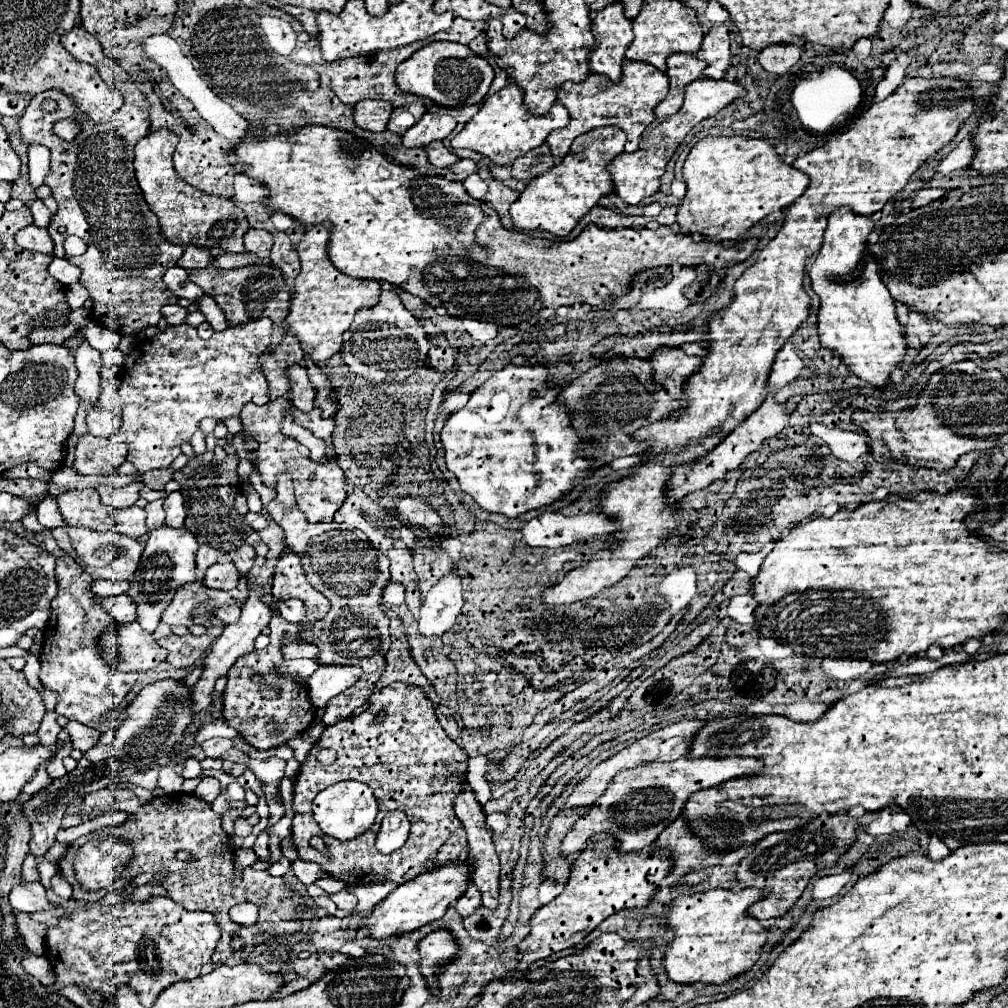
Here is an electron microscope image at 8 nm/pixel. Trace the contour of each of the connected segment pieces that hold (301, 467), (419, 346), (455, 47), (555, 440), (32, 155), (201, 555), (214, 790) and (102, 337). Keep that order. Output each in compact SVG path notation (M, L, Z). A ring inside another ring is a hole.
M278 397L278 399L268 401L262 407L258 407L254 403L246 403L242 413L240 413L240 419L242 419L244 431L248 435L252 435L258 443L256 469L262 477L262 483L266 487L276 489L278 475L282 475L282 473L290 475L290 479L294 481L296 503L304 511L306 519L308 521L332 521L334 513L342 507L342 503L346 499L346 475L338 465L336 451L334 451L334 445L332 445L332 431L336 427L336 413L324 419L318 403L314 403L312 411L304 413L304 411L296 409L286 397ZM286 413L290 413L298 425L302 425L306 429L314 429L316 437L324 441L324 445L326 445L326 461L324 463L312 463L304 445L300 445L296 439L290 439L282 433L282 421L284 421Z
M382 291L380 301L374 307L360 309L344 333L342 343L342 359L348 365L350 373L378 383L378 381L404 381L416 373L418 367L424 365L428 357L428 337L418 323L410 315L410 311L402 305L400 297L394 291Z
M434 41L418 49L412 57L402 61L396 69L396 85L404 93L426 97L444 107L464 107L476 105L488 93L494 79L492 67L470 51L468 45L452 41Z
M506 365L480 385L468 403L450 415L442 429L442 447L446 451L446 467L456 475L460 489L468 493L484 511L518 517L530 509L550 505L568 493L576 479L588 477L594 461L578 455L580 437L570 427L564 407L552 403L558 391L546 385L548 373L540 365Z
M32 145L28 149L28 183L32 187L38 187L44 183L44 177L50 169L50 153L42 145Z
M200 545L198 553L196 553L196 565L198 565L198 569L206 571L208 567L212 567L216 563L216 559L218 559L218 551L216 549L212 549L208 545Z
M202 777L196 791L194 791L194 795L208 801L208 803L212 803L220 795L220 791L222 791L222 787L220 787L220 781L216 777Z
M90 321L90 323L88 323L86 327L82 327L80 331L82 331L84 339L86 339L96 351L100 351L100 353L104 353L104 351L108 351L108 349L116 349L118 343L120 343L120 335L118 335L118 333L108 331L106 327L102 327L102 325L94 323L94 321Z

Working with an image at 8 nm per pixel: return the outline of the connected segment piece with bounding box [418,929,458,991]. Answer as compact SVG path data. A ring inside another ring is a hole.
M438 929L418 943L418 951L422 957L420 973L426 977L428 987L432 991L436 991L436 987L438 987L436 979L434 979L436 969L442 967L444 963L448 963L448 959L452 959L454 955L458 955L456 943L446 929Z

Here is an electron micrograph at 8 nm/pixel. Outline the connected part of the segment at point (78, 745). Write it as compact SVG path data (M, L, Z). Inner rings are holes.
M68 721L68 723L64 725L64 731L68 731L68 735L70 735L72 747L74 747L74 749L80 749L82 753L86 753L86 751L88 751L90 747L94 747L96 741L98 741L98 737L96 737L98 729L86 727L86 725L78 723L78 721Z

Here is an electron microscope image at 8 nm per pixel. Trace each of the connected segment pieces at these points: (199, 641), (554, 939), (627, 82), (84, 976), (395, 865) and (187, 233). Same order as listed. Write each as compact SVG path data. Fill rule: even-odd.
M212 625L200 637L194 637L194 635L184 635L184 637L170 635L170 637L160 639L160 645L164 649L168 649L168 663L172 667L176 667L176 669L192 667L202 657L202 653L206 653L208 647L216 641L216 637L222 633L222 629L224 627L220 627L220 625Z
M610 837L610 849L602 841L590 841L588 847L578 855L578 859L570 867L570 877L564 885L564 891L552 899L548 905L540 907L532 919L530 919L530 933L522 939L518 945L518 951L522 953L524 961L538 961L544 959L552 953L558 953L568 947L576 947L578 943L584 941L584 937L596 929L596 925L602 923L602 919L610 917L612 913L624 909L624 907L644 907L652 899L652 891L660 885L660 881L668 875L670 869L670 853L660 851L660 853L628 853L628 855L616 855L612 851L612 837Z
M626 61L622 65L620 83L610 83L602 75L594 75L594 73L590 73L586 77L586 81L582 81L582 83L566 81L558 91L558 103L562 103L568 109L570 125L564 129L552 131L548 135L546 143L550 147L552 157L562 159L578 135L582 135L594 127L602 127L602 125L620 127L628 135L626 151L636 151L642 131L646 129L648 123L652 123L656 119L652 113L652 107L656 107L658 101L662 101L666 97L666 93L668 93L668 75L642 61Z
M130 881L122 891L122 903L116 905L106 905L104 901L80 901L74 897L66 901L64 909L68 915L46 931L48 957L56 971L56 983L52 991L74 983L86 985L104 997L112 997L112 989L116 989L116 985L128 983L140 993L142 1005L152 1005L160 989L166 989L172 985L172 981L192 979L200 975L200 969L210 961L210 955L220 939L220 929L214 923L214 917L210 913L186 911L170 897L148 897L146 901L132 901L130 897L134 889L136 885Z
M392 683L372 693L370 707L364 713L326 727L322 737L310 749L308 761L300 767L296 779L292 839L302 861L318 863L324 873L348 885L364 885L374 881L390 881L400 885L418 877L420 873L436 869L430 867L430 863L434 863L440 847L460 827L460 819L454 813L454 799L466 785L468 753L444 733L434 711L434 703L420 687ZM382 709L386 711L386 719L378 727L372 727L372 719ZM322 749L336 751L336 761L332 765L324 765L316 759ZM344 779L366 783L376 793L380 811L378 823L374 823L372 829L351 841L336 841L330 835L326 837L326 833L322 833L322 829L314 823L310 805L322 789ZM396 809L408 815L412 823L410 837L406 845L402 845L392 855L380 855L375 846L380 819L388 811ZM312 835L320 835L326 841L332 853L330 859L324 859L320 853L310 849L308 841Z
M168 129L150 131L134 147L134 169L142 195L150 211L158 217L160 231L166 241L176 245L198 245L208 249L224 249L242 253L242 235L248 231L246 215L234 201L218 195L206 195L184 183L172 167L172 155L176 149L176 135Z

